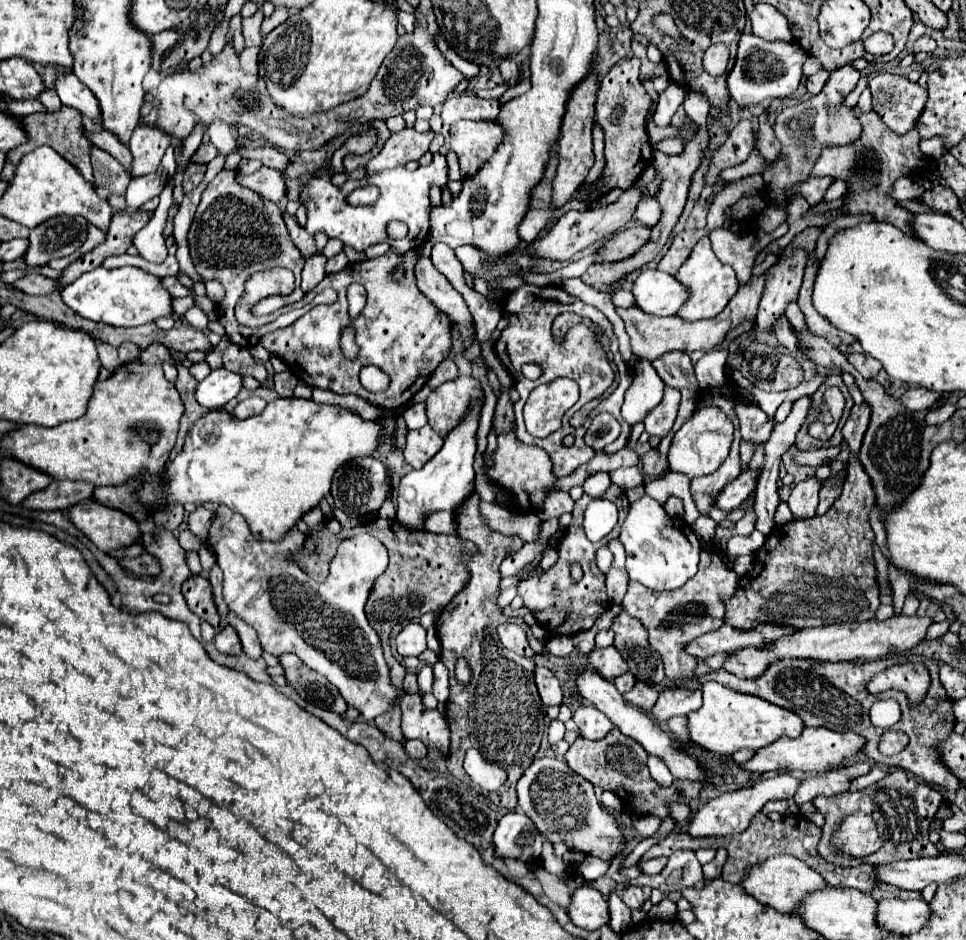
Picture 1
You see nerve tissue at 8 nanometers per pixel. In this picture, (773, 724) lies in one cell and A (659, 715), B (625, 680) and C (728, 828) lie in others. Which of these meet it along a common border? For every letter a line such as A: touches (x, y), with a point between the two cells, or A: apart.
A: touches (701, 702)
B: apart
C: apart

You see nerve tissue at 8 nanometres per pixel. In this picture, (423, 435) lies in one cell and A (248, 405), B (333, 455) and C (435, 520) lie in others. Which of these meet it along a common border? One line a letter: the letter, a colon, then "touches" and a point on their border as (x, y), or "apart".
A: apart
B: apart
C: apart

